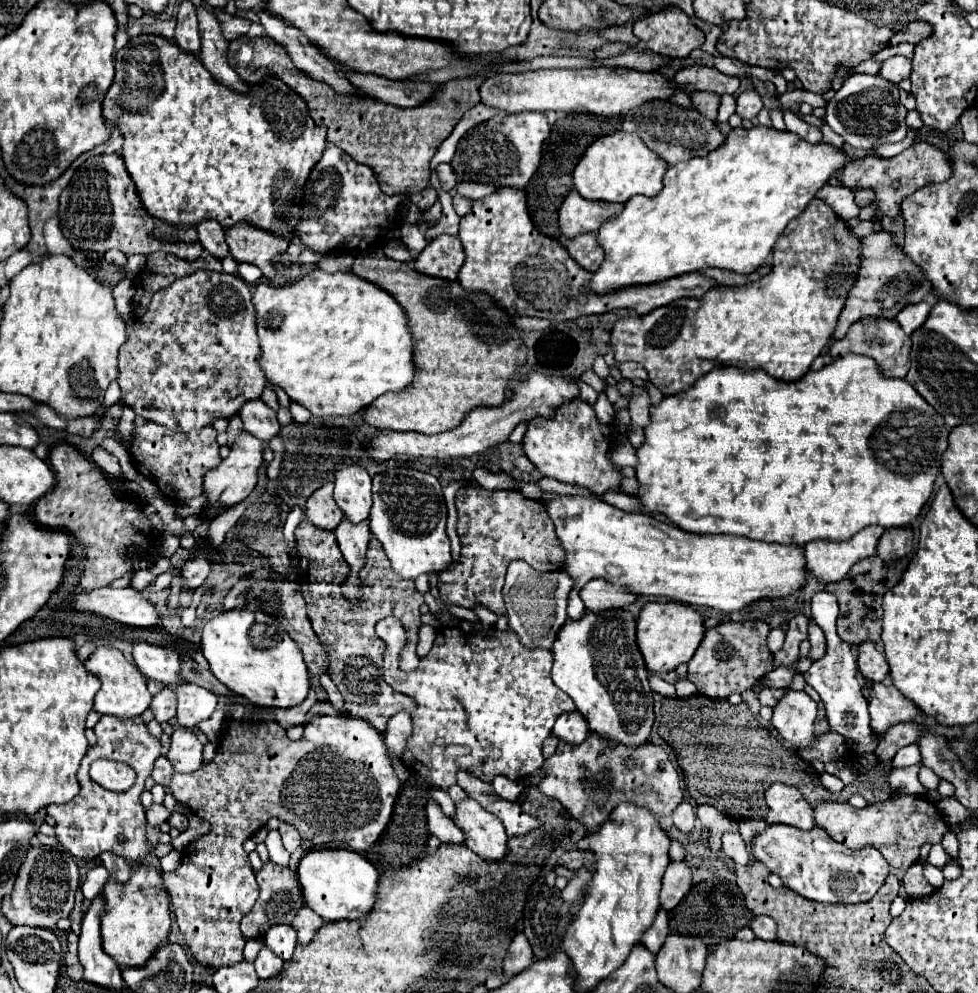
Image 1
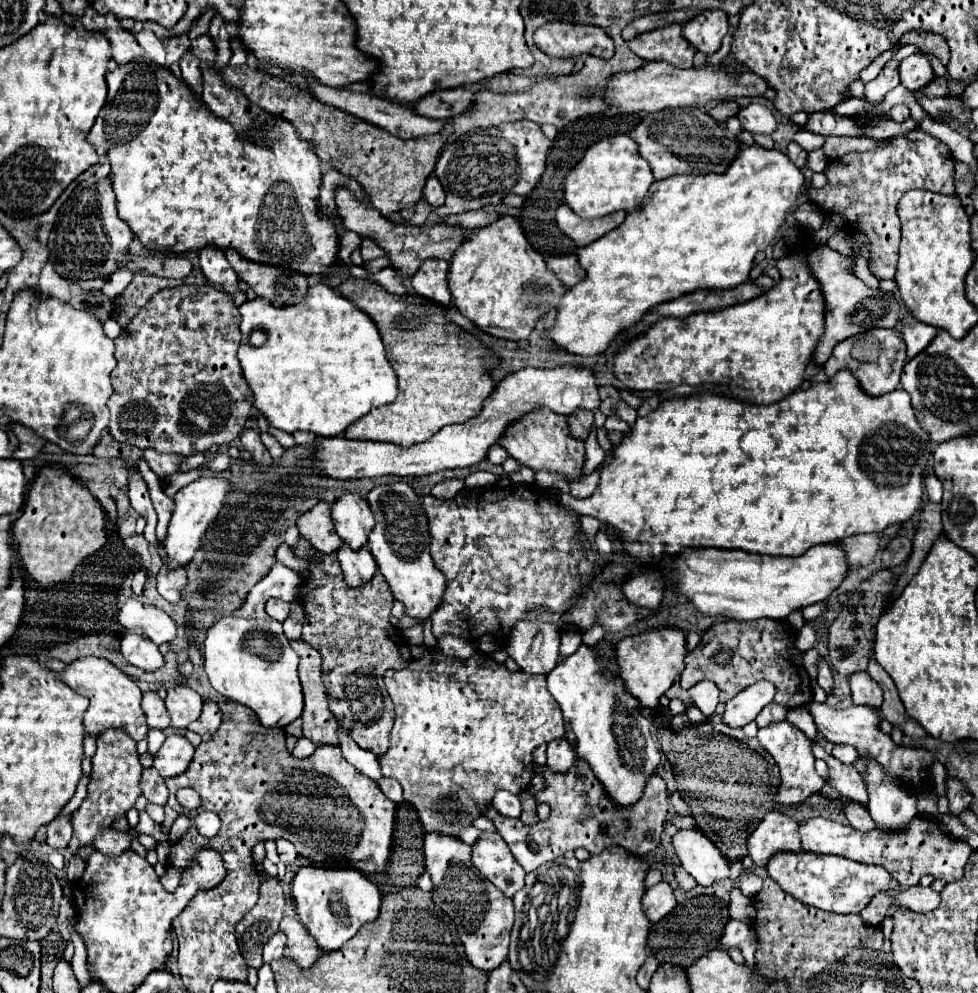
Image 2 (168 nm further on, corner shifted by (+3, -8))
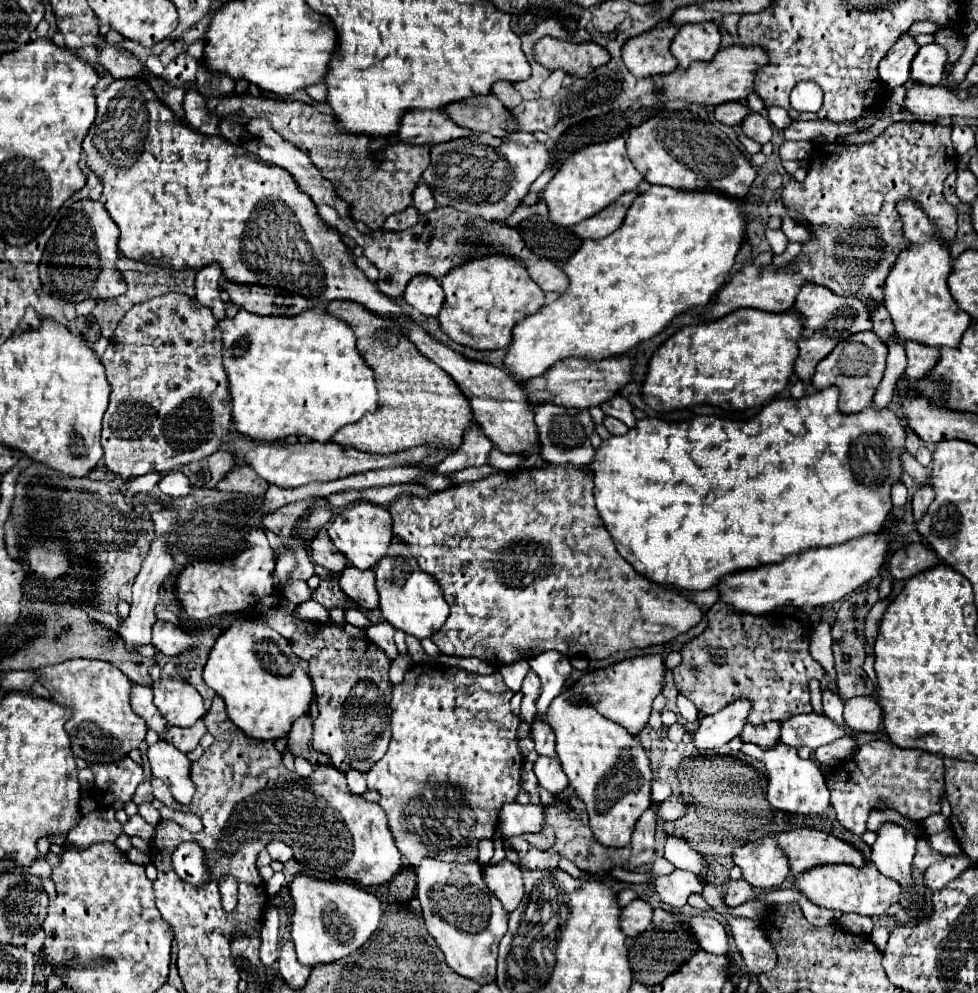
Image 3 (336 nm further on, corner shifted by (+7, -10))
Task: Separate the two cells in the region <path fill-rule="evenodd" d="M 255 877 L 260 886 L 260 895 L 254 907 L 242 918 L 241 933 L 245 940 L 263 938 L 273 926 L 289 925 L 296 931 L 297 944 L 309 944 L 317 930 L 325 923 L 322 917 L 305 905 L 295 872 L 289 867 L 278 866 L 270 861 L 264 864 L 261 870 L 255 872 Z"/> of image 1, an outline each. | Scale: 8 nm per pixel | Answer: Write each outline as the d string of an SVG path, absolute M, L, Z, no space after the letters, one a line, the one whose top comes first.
M270 861L264 864L261 870L255 872L255 877L260 886L260 895L256 899L254 907L242 918L241 933L245 940L263 938L273 926L290 925L299 908L305 905L298 877L289 867L278 866Z
M302 905L296 912L289 926L294 928L297 934L297 944L306 945L316 935L317 930L325 924L322 917L318 916L314 910L308 908L306 905Z

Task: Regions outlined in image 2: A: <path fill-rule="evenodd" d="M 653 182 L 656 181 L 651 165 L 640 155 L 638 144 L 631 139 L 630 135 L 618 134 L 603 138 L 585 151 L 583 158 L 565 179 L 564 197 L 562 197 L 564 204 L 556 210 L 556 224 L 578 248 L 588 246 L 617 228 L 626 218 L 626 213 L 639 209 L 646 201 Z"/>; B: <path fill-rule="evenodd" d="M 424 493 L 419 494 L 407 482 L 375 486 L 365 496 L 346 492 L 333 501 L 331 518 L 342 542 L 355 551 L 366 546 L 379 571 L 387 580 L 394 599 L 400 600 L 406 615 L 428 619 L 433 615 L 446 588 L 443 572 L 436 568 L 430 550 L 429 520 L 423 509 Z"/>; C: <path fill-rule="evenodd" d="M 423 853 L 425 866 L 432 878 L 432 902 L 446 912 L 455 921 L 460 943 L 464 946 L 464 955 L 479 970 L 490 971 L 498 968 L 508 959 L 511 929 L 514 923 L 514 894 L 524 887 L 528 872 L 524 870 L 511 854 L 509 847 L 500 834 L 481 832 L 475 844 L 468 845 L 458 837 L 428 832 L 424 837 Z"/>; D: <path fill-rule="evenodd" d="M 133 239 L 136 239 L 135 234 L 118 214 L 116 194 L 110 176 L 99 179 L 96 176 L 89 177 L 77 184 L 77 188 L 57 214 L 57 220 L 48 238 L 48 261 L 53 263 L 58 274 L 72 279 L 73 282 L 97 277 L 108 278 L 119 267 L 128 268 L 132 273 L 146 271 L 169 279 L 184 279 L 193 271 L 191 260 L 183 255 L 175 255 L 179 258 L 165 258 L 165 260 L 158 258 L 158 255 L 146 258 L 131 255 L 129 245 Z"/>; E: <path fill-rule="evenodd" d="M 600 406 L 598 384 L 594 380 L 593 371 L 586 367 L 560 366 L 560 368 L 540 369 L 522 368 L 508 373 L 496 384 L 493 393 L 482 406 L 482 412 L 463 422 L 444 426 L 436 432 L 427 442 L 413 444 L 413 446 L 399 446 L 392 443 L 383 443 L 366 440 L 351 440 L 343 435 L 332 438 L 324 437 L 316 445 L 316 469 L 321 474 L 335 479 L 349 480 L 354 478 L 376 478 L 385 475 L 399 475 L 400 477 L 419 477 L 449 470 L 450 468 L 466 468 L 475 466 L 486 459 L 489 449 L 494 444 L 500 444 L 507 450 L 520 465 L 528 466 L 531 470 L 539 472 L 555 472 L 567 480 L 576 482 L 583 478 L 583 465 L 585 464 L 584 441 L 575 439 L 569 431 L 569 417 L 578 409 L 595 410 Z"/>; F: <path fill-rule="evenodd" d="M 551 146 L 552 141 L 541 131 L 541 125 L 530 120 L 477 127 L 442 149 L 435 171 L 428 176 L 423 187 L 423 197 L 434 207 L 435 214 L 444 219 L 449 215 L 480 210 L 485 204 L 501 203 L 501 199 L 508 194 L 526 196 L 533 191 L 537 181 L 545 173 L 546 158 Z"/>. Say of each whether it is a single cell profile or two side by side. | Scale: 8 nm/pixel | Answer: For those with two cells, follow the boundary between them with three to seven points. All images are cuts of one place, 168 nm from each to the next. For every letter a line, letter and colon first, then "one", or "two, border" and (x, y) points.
A: two, border (564, 202), (576, 214), (587, 219), (602, 217), (620, 210), (625, 213)
B: two, border (365, 496), (374, 519), (374, 525), (365, 542), (366, 545)
C: two, border (471, 845), (470, 860), (472, 865), (505, 895), (512, 898)
D: one
E: two, border (568, 417), (545, 407), (533, 409), (509, 426), (500, 439), (501, 442)
F: two, border (434, 173), (443, 188), (445, 196), (443, 203), (434, 207)

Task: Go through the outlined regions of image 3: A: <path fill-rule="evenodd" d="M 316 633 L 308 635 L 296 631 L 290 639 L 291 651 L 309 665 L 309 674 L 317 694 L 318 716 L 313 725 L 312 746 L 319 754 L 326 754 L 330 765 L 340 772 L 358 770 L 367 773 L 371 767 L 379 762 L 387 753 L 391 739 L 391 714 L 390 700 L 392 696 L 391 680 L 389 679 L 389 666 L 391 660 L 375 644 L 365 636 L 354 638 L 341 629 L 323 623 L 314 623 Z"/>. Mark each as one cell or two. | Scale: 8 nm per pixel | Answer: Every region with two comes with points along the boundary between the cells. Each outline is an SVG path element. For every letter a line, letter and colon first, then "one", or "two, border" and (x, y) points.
A: one

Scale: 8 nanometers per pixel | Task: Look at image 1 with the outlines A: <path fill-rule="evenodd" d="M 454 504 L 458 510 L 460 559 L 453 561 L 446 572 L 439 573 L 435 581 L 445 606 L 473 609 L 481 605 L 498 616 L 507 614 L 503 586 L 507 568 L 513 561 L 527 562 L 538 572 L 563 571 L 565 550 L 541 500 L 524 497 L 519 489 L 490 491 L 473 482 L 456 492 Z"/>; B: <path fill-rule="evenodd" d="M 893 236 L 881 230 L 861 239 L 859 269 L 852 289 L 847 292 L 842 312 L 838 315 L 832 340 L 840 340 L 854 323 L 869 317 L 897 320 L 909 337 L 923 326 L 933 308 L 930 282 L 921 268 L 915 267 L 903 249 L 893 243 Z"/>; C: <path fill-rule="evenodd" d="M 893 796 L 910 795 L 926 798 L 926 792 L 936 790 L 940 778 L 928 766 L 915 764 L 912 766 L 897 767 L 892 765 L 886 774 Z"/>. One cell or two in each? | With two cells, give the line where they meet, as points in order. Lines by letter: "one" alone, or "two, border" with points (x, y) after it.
A: one
B: two, border (929, 301), (917, 301), (906, 305), (895, 316), (895, 319)
C: two, border (921, 765), (917, 771), (917, 778), (927, 790)

